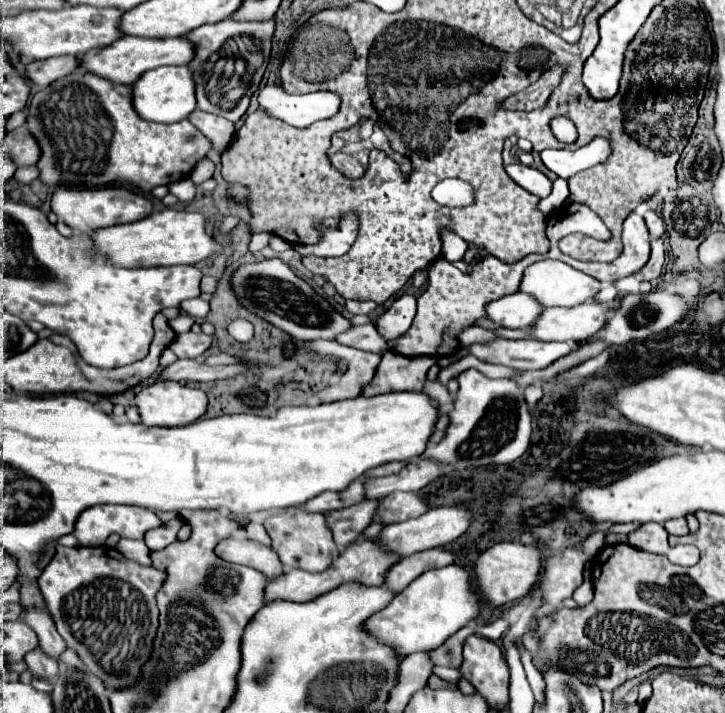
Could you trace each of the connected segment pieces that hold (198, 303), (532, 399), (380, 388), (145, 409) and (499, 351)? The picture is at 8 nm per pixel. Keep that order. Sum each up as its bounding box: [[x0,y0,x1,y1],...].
[[180,297,209,319],[525,385,543,408],[363,351,435,397],[135,379,207,427],[467,339,571,369]]

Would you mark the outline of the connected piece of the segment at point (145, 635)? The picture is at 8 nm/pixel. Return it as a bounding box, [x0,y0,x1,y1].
[37,547,163,691]

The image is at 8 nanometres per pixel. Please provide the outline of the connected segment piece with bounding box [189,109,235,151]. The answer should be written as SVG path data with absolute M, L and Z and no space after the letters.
M195 109L189 115L189 121L197 129L203 131L203 135L211 141L215 151L227 149L227 145L231 143L233 135L235 135L235 123L231 123L231 121L219 117L219 115L213 115L213 113L205 113L201 109Z

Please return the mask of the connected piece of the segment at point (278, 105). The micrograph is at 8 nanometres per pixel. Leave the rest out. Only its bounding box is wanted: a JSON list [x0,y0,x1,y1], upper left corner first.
[259,85,339,128]

